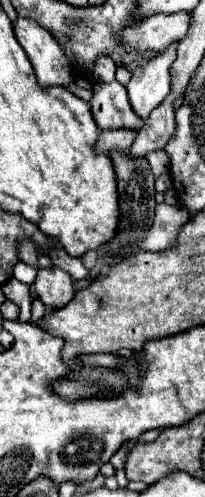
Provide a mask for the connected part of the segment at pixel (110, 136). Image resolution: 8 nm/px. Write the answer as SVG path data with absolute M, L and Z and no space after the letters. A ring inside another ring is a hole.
M118 128L118 130L106 130L106 132L100 132L96 150L98 150L98 152L110 152L112 148L128 150L130 144L134 142L136 134L138 134L136 130L128 130L128 128Z

